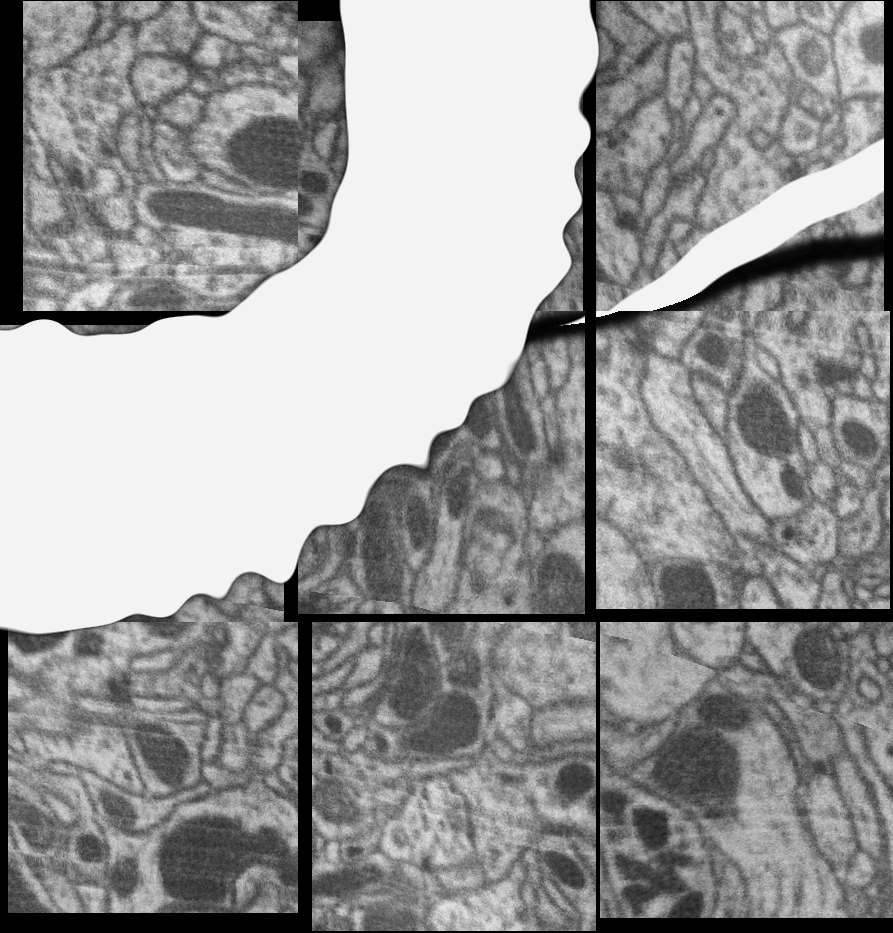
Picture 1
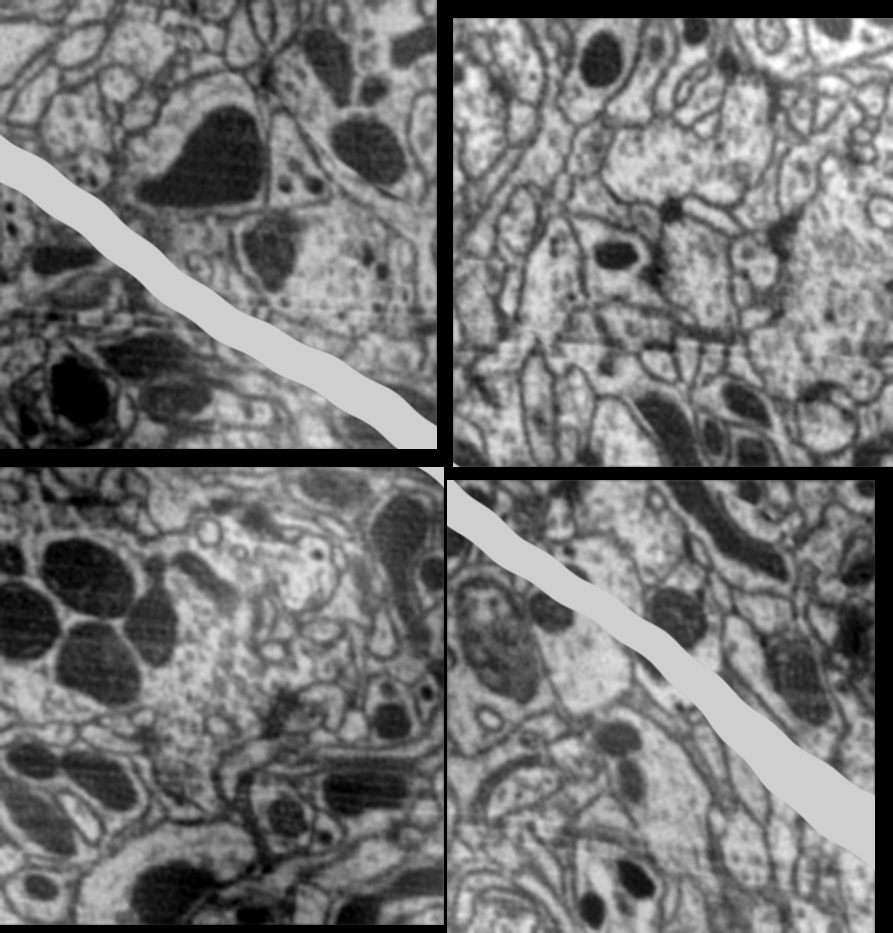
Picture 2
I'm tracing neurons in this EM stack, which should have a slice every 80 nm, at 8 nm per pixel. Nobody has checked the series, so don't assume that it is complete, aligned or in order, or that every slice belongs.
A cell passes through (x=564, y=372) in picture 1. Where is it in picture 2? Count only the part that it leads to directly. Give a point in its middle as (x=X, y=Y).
(x=574, y=401)

